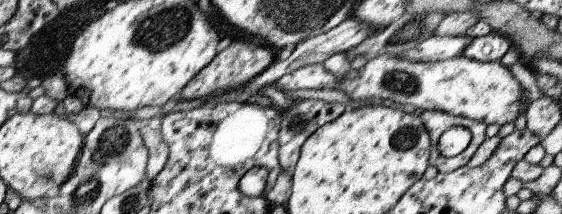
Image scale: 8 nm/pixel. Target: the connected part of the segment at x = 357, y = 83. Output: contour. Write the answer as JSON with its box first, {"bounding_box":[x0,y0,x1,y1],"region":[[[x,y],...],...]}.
{"bounding_box":[273,54,528,126],"region":[[[381,54],[364,64],[362,70],[350,69],[342,80],[336,80],[336,76],[332,74],[323,64],[314,64],[314,66],[305,66],[304,68],[295,70],[290,74],[286,74],[280,78],[276,84],[273,84],[283,92],[294,92],[294,90],[342,90],[346,96],[352,100],[370,100],[370,98],[380,98],[380,100],[388,101],[392,105],[398,107],[402,104],[412,104],[414,108],[422,110],[442,111],[452,116],[461,116],[469,119],[484,122],[484,124],[497,124],[504,126],[508,122],[514,122],[522,111],[526,112],[528,106],[524,107],[524,89],[522,85],[509,67],[504,66],[499,61],[480,62],[466,58],[465,56],[454,57],[438,62],[412,62],[412,60],[404,60],[398,58],[398,55]]]}

